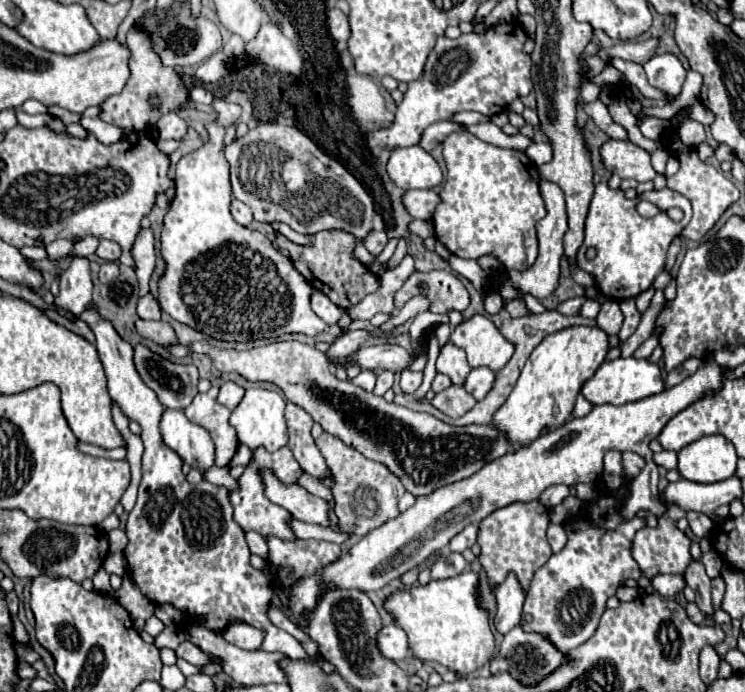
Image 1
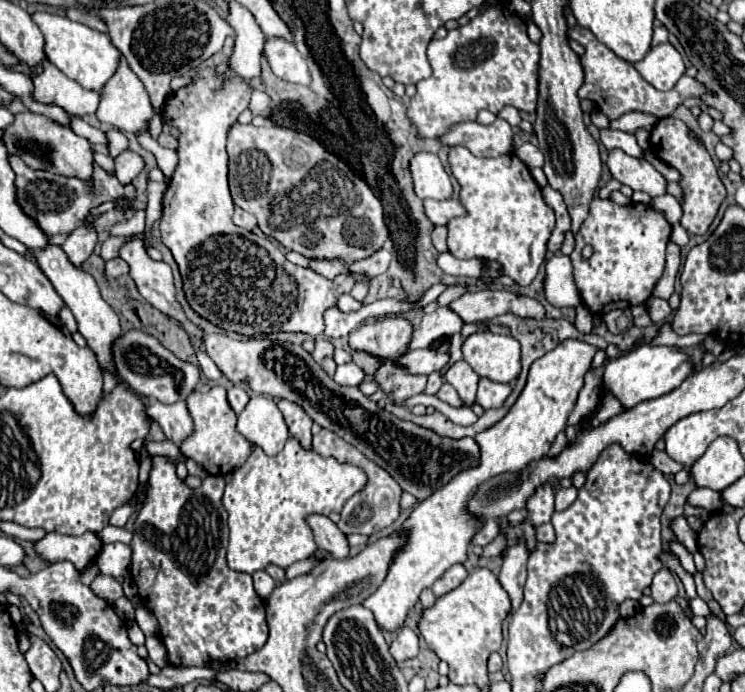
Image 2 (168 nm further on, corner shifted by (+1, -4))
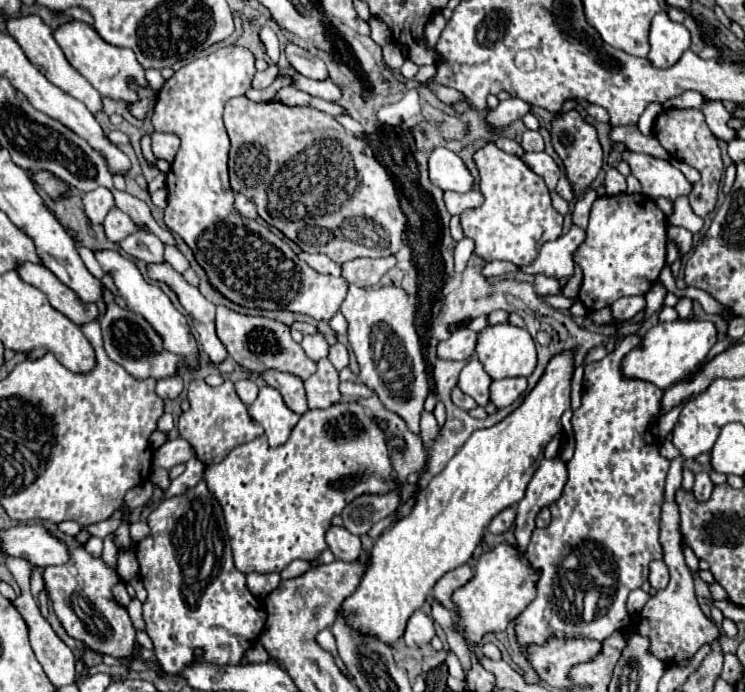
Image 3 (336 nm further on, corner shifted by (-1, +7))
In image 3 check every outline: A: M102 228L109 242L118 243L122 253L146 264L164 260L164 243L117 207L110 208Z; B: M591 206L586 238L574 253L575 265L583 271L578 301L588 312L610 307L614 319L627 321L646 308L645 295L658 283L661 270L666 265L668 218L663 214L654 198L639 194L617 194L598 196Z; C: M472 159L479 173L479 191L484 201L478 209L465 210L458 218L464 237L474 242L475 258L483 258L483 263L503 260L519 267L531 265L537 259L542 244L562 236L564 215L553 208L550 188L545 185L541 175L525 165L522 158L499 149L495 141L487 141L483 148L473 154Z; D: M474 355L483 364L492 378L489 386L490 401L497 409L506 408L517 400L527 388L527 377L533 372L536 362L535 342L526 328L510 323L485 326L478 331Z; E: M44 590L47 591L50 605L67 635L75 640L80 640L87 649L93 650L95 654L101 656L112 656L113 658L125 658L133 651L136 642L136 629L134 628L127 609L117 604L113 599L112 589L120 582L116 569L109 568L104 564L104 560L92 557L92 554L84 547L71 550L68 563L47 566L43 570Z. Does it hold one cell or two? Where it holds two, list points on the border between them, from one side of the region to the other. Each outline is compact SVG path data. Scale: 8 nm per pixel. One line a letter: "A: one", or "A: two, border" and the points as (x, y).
A: two, border (147, 231), (139, 229), (131, 232), (118, 243)
B: two, border (644, 295), (620, 297), (610, 307)
C: one
D: two, border (526, 377), (512, 376), (492, 380)
E: one

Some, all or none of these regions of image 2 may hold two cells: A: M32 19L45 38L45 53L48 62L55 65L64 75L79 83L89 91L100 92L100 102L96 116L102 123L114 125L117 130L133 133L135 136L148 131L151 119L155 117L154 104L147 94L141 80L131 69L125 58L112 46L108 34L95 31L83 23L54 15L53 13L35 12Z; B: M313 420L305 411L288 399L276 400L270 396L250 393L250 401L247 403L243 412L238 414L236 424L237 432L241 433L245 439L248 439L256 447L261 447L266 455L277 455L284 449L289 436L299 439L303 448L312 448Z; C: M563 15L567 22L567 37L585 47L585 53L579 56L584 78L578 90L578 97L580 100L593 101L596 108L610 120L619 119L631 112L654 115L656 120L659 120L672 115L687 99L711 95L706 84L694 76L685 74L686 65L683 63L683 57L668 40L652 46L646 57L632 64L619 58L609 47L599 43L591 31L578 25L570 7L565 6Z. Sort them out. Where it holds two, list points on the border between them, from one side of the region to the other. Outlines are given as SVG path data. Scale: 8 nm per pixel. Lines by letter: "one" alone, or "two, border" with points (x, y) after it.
A: two, border (122, 58), (117, 70), (106, 81), (100, 92)
B: two, border (278, 400), (276, 406), (280, 410), (290, 435)
C: two, border (634, 64), (634, 68), (650, 84), (660, 90), (667, 90), (684, 74)

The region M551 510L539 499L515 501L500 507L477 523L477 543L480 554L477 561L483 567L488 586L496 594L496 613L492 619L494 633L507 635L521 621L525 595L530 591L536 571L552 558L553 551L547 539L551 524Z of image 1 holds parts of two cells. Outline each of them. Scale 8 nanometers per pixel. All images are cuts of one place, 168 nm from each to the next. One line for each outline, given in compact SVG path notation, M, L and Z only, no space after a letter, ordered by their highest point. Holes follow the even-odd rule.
M539 499L515 501L496 509L477 523L477 543L480 545L477 561L484 569L491 591L496 592L508 575L514 574L520 582L521 591L524 595L528 594L536 571L552 558L553 551L547 539L550 515L551 510L540 503Z
M514 574L508 575L495 594L498 609L492 619L492 628L494 633L498 632L505 636L521 621L525 595Z

